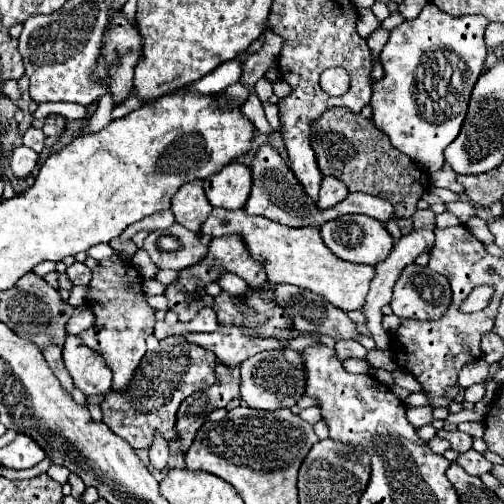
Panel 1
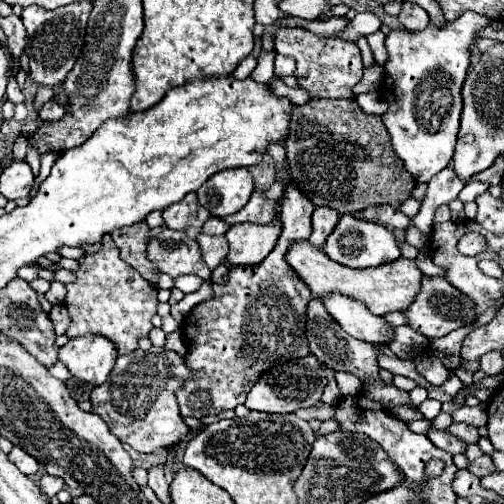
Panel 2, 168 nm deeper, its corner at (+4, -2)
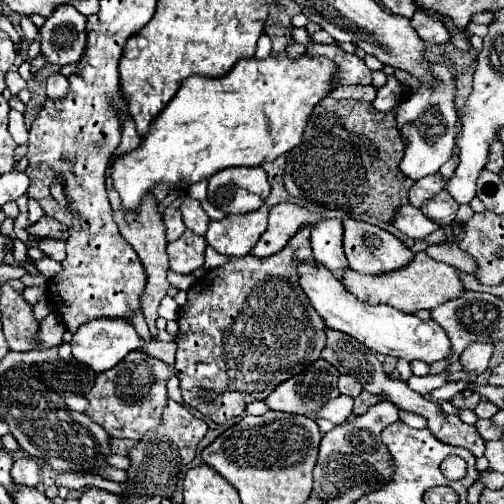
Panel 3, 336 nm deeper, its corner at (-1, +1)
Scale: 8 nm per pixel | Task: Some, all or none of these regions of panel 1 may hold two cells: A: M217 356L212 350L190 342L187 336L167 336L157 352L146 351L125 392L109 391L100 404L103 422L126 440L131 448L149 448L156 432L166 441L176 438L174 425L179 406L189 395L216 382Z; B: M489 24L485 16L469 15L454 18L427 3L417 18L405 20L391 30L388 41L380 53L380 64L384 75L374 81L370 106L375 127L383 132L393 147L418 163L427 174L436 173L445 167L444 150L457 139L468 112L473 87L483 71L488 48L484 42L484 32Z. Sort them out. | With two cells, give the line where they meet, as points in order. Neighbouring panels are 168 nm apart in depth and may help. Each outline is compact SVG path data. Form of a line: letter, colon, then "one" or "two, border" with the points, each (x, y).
A: one
B: one

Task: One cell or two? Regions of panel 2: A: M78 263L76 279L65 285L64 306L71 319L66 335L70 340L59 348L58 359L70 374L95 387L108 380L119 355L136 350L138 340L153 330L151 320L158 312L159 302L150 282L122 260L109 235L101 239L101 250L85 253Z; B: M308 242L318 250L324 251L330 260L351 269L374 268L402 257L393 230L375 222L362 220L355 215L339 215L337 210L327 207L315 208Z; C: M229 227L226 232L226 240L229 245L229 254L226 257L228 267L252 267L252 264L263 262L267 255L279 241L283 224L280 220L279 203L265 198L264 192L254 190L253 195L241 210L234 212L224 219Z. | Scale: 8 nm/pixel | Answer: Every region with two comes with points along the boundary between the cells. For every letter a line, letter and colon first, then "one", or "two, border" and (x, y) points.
A: two, border (70, 339), (88, 333), (103, 335), (114, 344), (120, 354)
B: two, border (340, 215), (324, 241), (324, 250)
C: two, border (278, 211), (269, 223), (242, 221), (230, 227)

